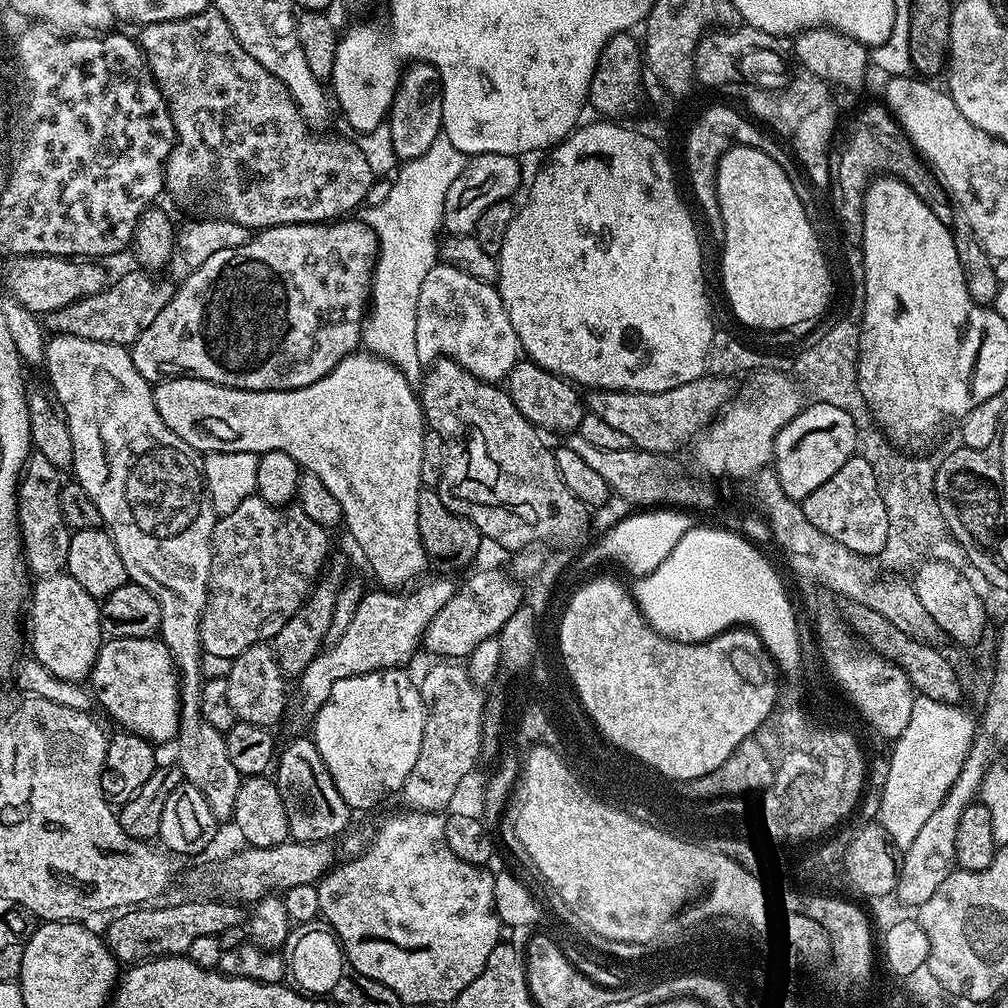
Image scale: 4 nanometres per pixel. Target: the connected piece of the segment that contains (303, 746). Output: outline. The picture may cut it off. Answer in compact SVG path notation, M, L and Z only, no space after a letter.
M300 736L284 749L281 747L274 760L274 779L285 807L288 835L295 843L328 842L347 826L350 809L326 770L326 762L322 762L318 754L315 739Z

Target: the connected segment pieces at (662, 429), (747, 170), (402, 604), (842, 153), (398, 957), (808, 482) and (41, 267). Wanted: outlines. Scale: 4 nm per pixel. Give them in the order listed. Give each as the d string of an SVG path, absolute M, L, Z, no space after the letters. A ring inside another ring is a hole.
M703 375L699 380L686 382L686 386L674 386L674 390L662 390L661 392L627 392L626 390L602 390L593 388L583 397L584 407L589 413L598 418L603 418L614 430L626 434L633 446L641 452L676 452L680 447L691 445L696 437L716 419L724 405L732 399L734 388L724 378Z
M738 150L735 154L729 154L726 159L721 159L716 167L716 193L718 194L718 206L722 214L722 226L724 227L722 239L724 239L724 253L720 256L720 276L724 279L724 292L728 295L728 304L732 312L748 328L796 328L803 320L814 321L815 312L823 308L825 304L825 280L824 265L818 262L816 244L810 242L808 228L813 223L805 223L800 213L800 204L795 204L792 196L792 188L787 188L783 173L767 161L767 157L760 156L757 151L743 152Z
M436 576L429 584L415 588L376 590L380 592L368 590L363 593L357 612L342 638L321 650L298 678L302 707L315 710L323 706L335 680L367 672L383 672L385 668L408 666L404 664L411 662L416 648L418 652L424 631L434 614L438 614L438 610L442 610L442 606L446 606L448 599L458 591L457 585L452 585L444 576ZM412 590L413 592L408 592Z
M877 102L854 113L845 124L843 121L837 127L829 154L832 216L838 225L839 234L846 243L850 243L853 250L864 250L864 195L868 185L877 176L883 175L905 180L914 190L914 194L919 194L920 188L945 188L943 179L917 152L896 117L883 103ZM844 196L852 196L852 200L844 200ZM844 208L852 208L852 220L844 220Z
M403 811L386 817L377 826L376 837L373 838L372 845L361 856L356 856L353 860L346 861L345 864L338 865L339 863L337 863L331 871L320 877L316 884L320 916L323 919L328 919L329 925L327 924L327 927L331 929L336 939L339 940L340 947L343 948L348 961L362 974L366 974L366 978L374 978L374 982L378 982L390 989L399 1000L404 1001L405 1005L451 1005L462 994L462 990L466 990L466 986L470 986L470 982L474 982L474 978L478 978L478 974L482 974L482 970L486 966L486 958L490 956L490 950L496 944L501 943L502 940L502 936L500 936L502 925L498 917L496 917L496 907L492 902L493 873L491 871L484 872L488 870L470 862L462 862L462 858L458 858L454 854L454 850L450 850L450 846L446 842L444 816L441 813Z
M819 402L809 403L801 408L800 413L792 419L776 439L774 446L774 471L782 490L790 499L803 502L822 482L826 482L856 451L856 427L854 418L846 414L846 410L838 410L838 406L830 406Z
M28 255L11 259L6 270L8 292L24 307L37 316L45 316L52 311L72 304L74 301L98 294L110 285L107 270L94 260L77 260L54 255ZM28 288L28 292L20 292Z

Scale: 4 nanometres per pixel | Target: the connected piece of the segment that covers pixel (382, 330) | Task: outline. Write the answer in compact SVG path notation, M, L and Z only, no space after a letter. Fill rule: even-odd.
M442 130L424 154L399 167L386 202L378 207L363 207L358 214L358 218L374 230L380 246L372 278L370 307L362 325L362 344L372 355L400 368L413 386L419 385L422 379L418 354L418 298L424 293L422 282L426 282L440 256L439 232L443 227L446 195L467 161Z

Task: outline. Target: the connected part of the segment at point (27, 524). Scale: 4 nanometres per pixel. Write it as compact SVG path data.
M35 454L29 456L27 464L24 465L24 470L20 474L20 487L16 489L16 513L18 514L18 522L20 523L20 546L24 549L24 563L29 573L33 572L33 577L52 576L55 572L65 571L68 567L68 555L70 554L70 538L72 532L68 524L62 518L62 506L60 505L60 486L62 483L62 472L54 467L53 463L47 458L42 458Z

